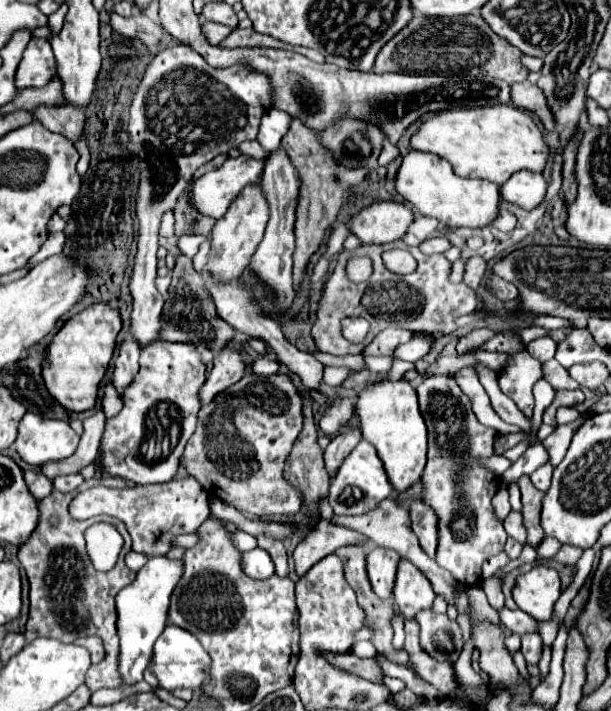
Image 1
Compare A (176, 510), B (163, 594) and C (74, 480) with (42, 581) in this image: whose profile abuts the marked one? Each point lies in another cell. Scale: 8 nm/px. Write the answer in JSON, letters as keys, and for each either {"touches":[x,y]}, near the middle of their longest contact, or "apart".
{"A":{"touches":[126,530]},"B":{"touches":[117,628]},"C":{"touches":[64,492]}}

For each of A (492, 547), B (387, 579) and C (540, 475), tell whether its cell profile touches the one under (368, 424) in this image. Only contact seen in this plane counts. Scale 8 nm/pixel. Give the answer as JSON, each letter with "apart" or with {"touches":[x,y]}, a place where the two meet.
{"A":{"touches":[426,428]},"B":"apart","C":"apart"}

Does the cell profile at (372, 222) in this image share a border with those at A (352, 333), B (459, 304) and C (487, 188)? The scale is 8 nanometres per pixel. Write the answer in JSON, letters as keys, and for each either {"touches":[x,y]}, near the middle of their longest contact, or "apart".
{"A":"apart","B":{"touches":[378,244]},"C":{"touches":[408,204]}}

